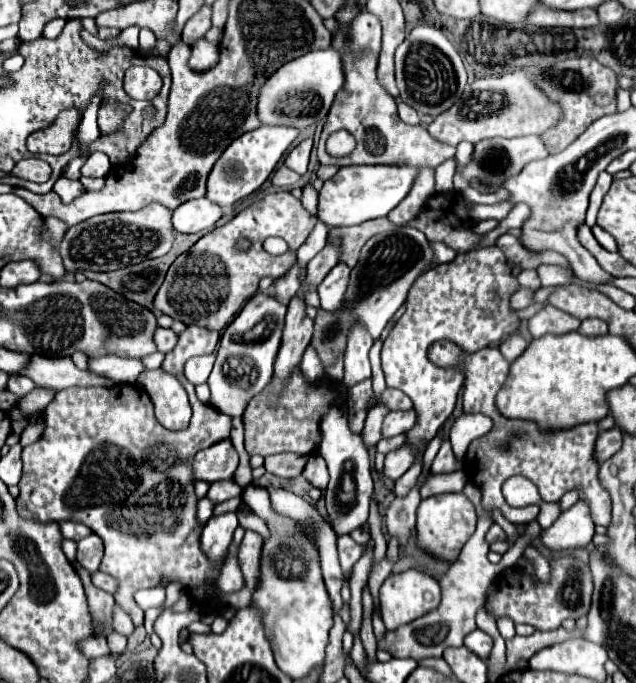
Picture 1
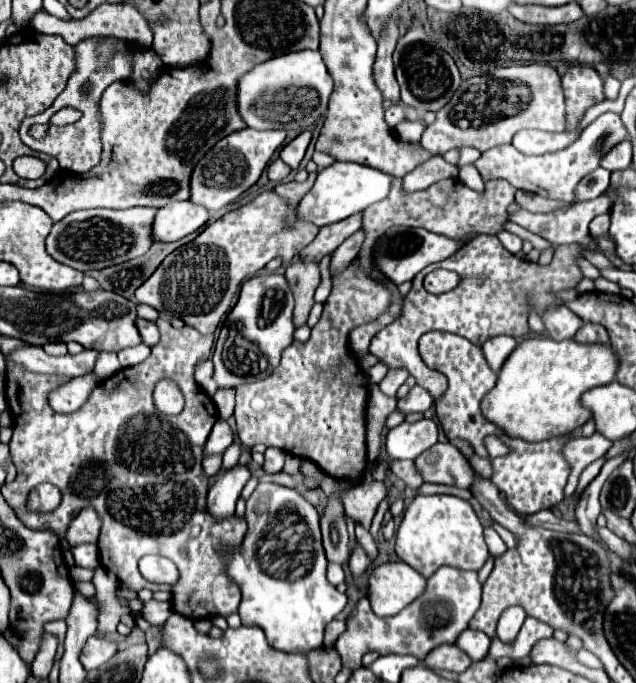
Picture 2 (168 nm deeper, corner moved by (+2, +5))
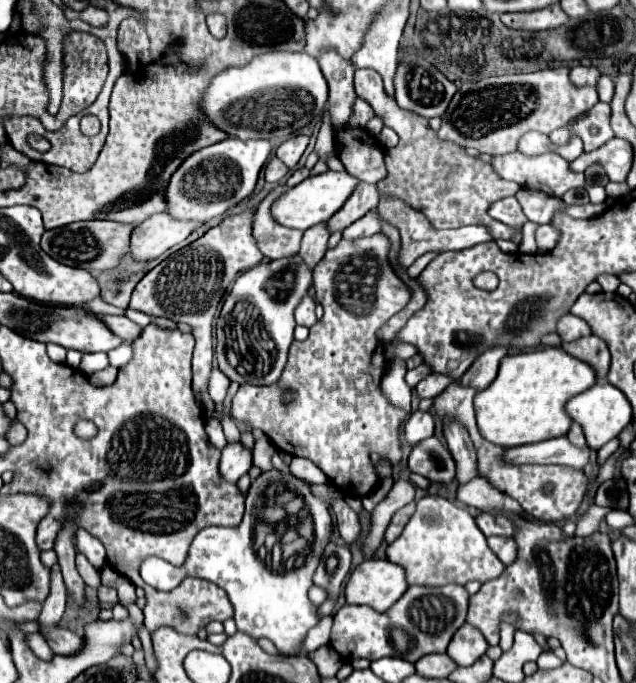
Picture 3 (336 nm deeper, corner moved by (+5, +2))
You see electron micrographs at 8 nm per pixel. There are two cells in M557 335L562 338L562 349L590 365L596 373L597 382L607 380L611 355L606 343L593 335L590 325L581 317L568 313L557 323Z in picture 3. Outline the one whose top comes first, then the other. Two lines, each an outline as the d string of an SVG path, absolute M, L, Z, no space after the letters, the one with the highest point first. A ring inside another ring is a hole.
M568 313L559 319L556 334L562 338L563 342L573 342L593 333L584 319Z
M592 334L573 342L563 342L561 347L568 355L572 355L572 357L576 357L576 359L590 365L594 369L594 373L596 373L597 382L607 380L611 355L602 339Z

